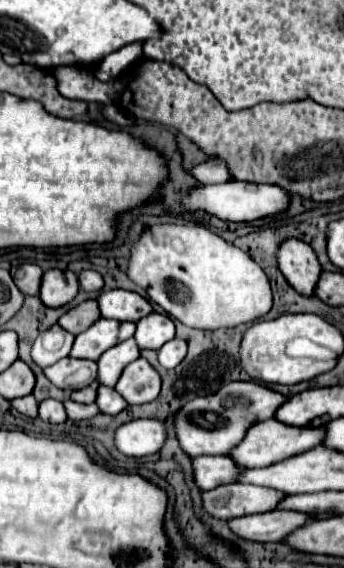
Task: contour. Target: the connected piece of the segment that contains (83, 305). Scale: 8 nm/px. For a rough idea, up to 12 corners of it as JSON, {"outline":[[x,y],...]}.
{"outline":[[96,300],[80,302],[58,324],[80,334],[100,318]]}

